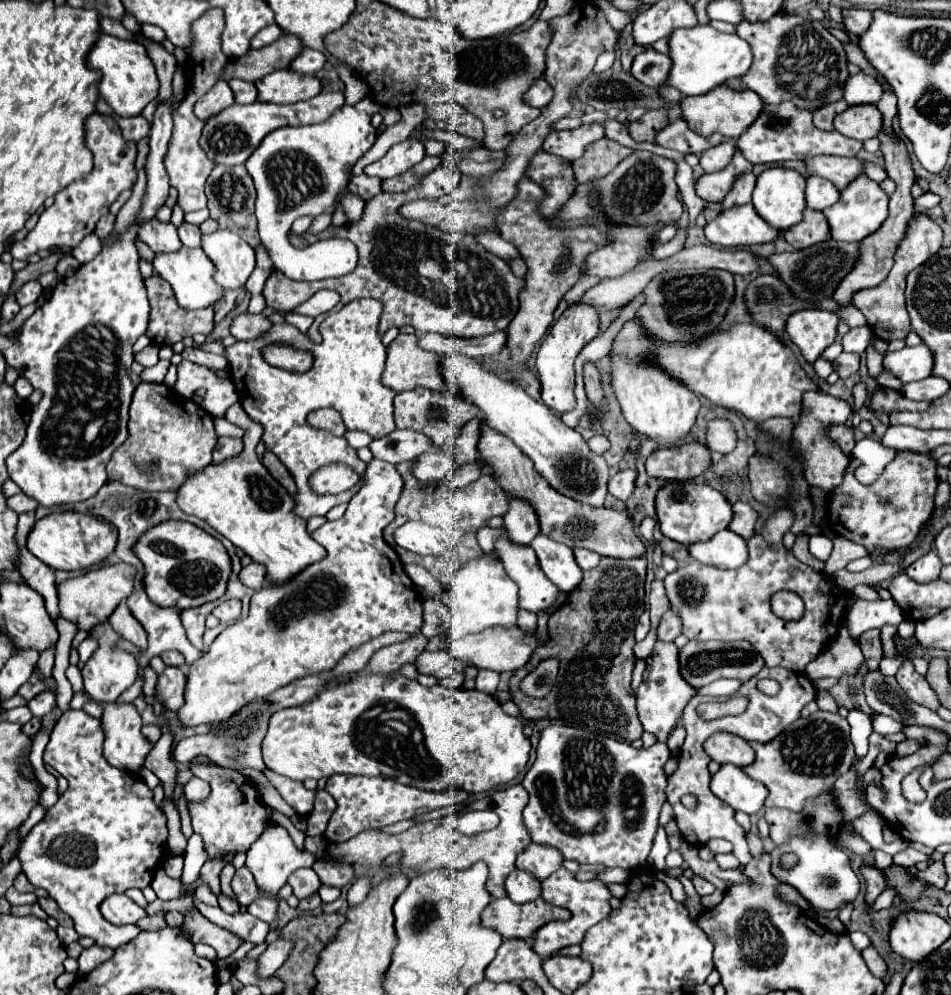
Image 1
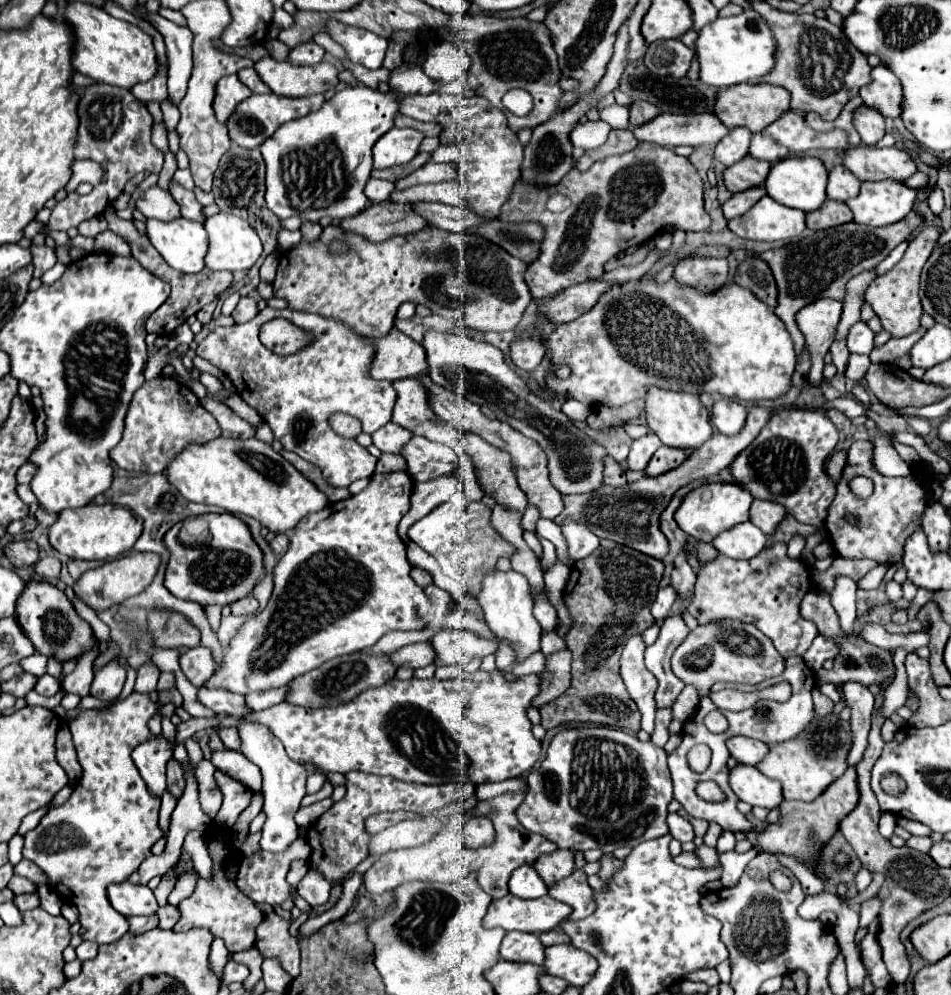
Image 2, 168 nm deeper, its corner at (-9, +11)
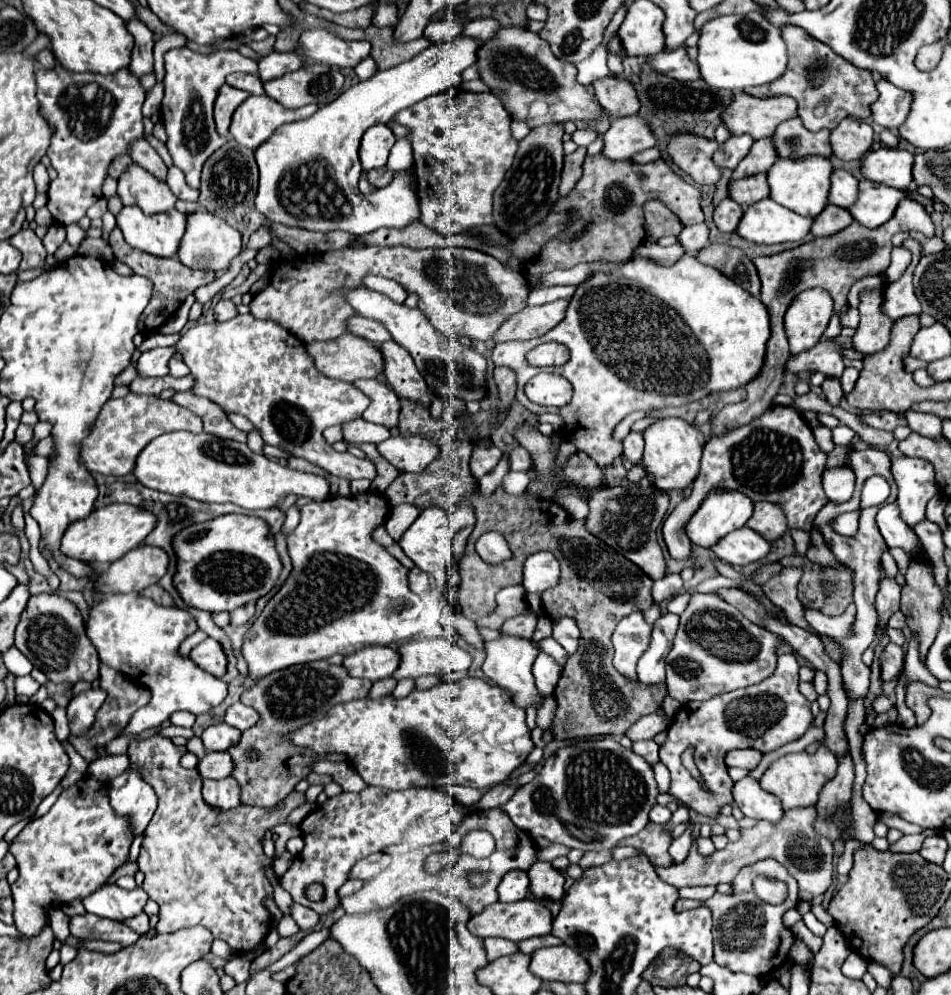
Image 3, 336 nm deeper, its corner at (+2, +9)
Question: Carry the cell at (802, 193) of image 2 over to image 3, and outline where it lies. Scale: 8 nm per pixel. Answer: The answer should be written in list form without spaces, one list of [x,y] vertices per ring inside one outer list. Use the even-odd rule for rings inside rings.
[[[809,157],[809,159],[779,159],[769,169],[767,179],[771,187],[771,199],[789,207],[791,211],[807,217],[817,217],[829,205],[829,185],[831,185],[833,165],[825,157]]]

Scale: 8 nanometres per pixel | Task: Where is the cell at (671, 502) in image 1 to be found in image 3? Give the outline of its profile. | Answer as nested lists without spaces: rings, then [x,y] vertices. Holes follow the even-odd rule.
[[[725,489],[711,491],[709,497],[705,499],[705,503],[693,515],[693,521],[687,523],[687,535],[695,545],[709,549],[719,539],[723,539],[727,533],[743,527],[751,515],[753,515],[753,501],[747,495],[743,495],[739,491],[725,491]]]

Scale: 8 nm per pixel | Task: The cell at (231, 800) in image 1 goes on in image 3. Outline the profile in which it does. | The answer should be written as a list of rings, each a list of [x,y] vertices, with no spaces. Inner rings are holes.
[[[233,777],[225,779],[203,779],[203,799],[211,807],[233,809],[241,803],[241,787]]]

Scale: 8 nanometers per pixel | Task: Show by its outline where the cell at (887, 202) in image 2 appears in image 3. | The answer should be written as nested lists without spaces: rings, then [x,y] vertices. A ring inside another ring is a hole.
[[[873,181],[859,183],[859,197],[849,207],[853,219],[865,227],[879,227],[891,219],[897,203],[905,199],[905,193],[893,187],[885,187]]]

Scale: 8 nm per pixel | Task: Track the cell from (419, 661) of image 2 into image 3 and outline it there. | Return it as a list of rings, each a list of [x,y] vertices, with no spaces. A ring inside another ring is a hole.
[[[363,647],[353,655],[345,655],[343,667],[353,677],[367,677],[369,681],[379,681],[391,677],[397,669],[399,655],[391,647]]]

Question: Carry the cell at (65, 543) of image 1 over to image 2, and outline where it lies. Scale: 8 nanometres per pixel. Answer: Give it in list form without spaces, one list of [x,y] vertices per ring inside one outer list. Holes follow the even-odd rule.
[[[88,503],[78,509],[60,511],[60,515],[56,517],[56,523],[50,527],[48,539],[56,551],[60,551],[62,555],[68,555],[70,559],[102,561],[102,559],[118,557],[120,553],[132,549],[134,543],[138,541],[140,533],[142,533],[140,519],[134,513],[130,513],[128,509],[110,505],[110,503],[106,503],[106,505]]]

